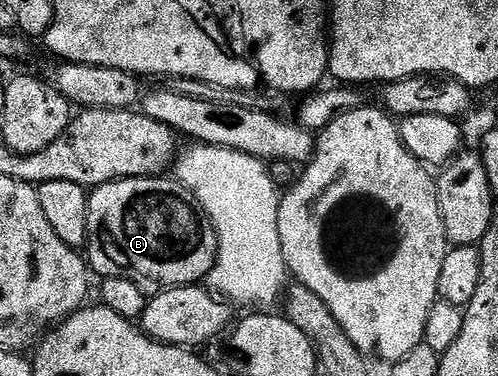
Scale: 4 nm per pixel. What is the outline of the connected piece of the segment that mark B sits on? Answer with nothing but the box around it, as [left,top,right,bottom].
[85,178,215,287]

